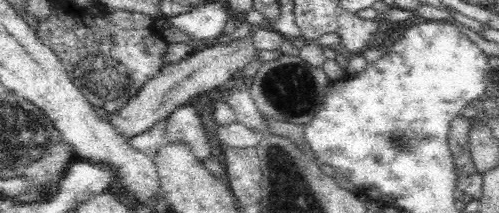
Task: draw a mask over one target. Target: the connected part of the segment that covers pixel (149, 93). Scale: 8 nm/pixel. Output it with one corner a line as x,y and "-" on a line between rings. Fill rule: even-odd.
248,36
225,45
212,45
195,51
189,58
176,64
165,66
156,76
143,83
135,97
125,103
119,111
111,114
109,122
127,139
151,129
155,122
169,117
179,105
191,103
193,97
199,93
225,85
229,77
233,77
247,63
251,63
260,52
251,41
251,36

